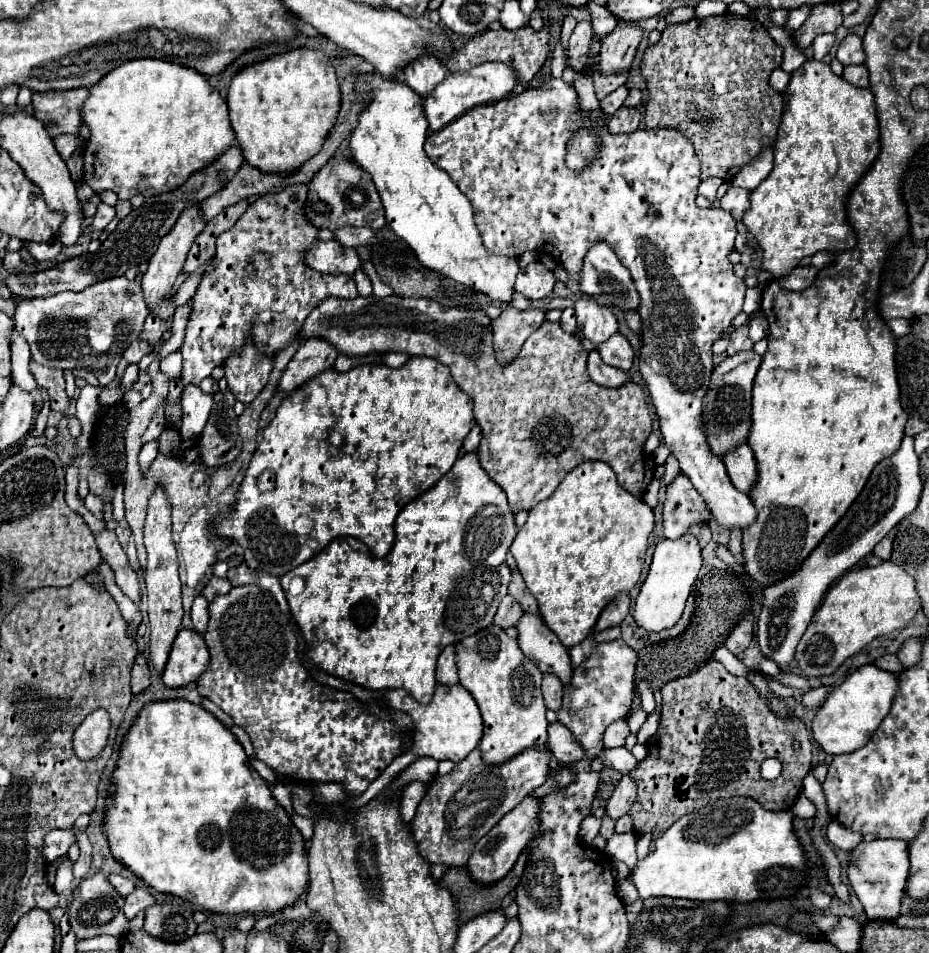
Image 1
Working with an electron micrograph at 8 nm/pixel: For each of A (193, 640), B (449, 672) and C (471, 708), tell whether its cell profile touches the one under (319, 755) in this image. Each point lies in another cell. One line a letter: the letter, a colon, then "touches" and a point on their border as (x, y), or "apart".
A: touches (208, 659)
B: apart
C: touches (376, 777)

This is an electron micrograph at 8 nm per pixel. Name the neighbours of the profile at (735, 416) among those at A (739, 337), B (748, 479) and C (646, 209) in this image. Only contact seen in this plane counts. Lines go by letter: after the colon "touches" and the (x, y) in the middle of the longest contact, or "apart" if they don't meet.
A: touches (739, 351)
B: touches (733, 449)
C: touches (702, 419)

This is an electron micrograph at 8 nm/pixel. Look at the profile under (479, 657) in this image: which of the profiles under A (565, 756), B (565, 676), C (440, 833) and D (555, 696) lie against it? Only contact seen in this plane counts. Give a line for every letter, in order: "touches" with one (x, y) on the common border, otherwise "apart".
A: touches (547, 734)
B: touches (528, 657)
C: touches (504, 761)
D: touches (542, 693)

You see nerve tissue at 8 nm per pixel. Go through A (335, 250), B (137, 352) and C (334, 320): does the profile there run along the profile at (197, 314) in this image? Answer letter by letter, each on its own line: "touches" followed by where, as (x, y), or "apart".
A: touches (320, 271)
B: apart
C: touches (321, 301)

